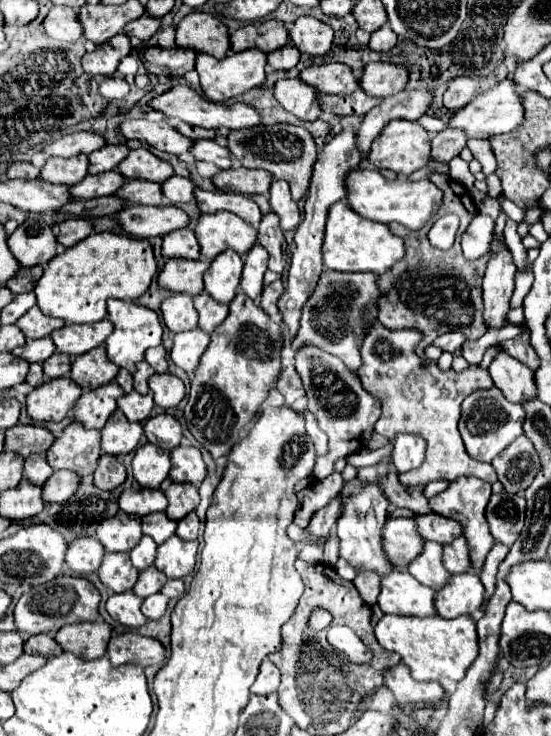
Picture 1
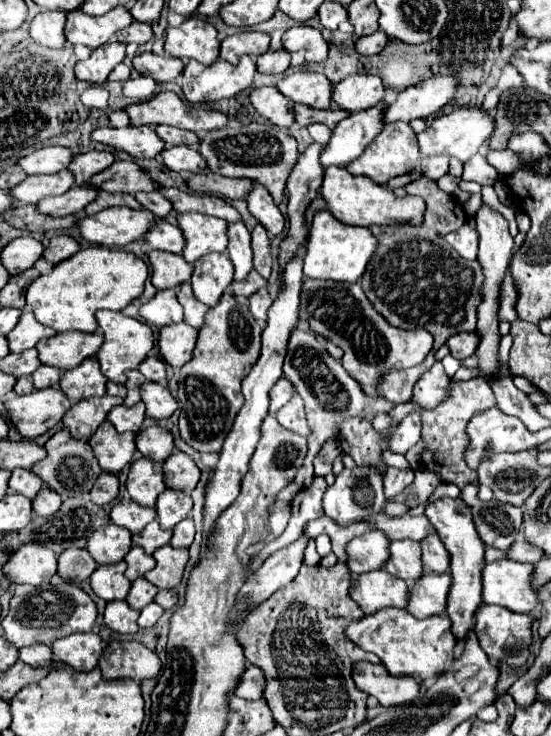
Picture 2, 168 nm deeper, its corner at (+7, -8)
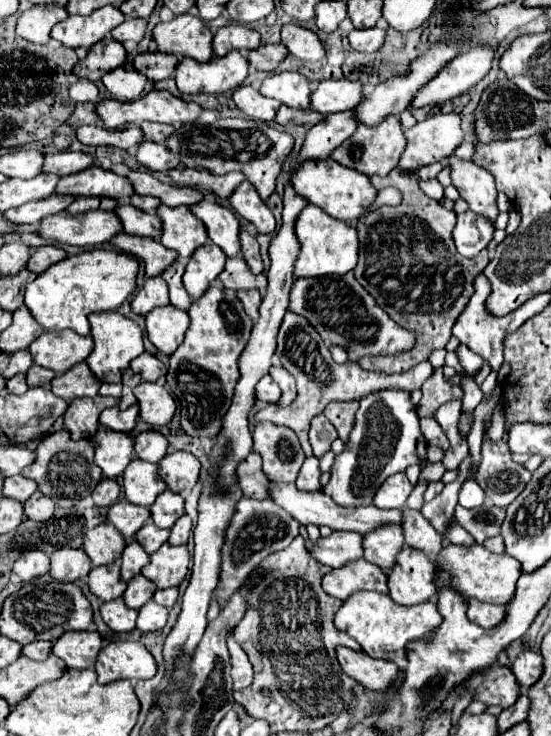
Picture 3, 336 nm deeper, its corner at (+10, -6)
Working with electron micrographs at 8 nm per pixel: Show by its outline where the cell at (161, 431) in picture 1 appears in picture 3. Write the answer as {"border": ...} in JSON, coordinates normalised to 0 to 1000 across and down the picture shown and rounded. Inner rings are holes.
{"border":[[[261,586],[243,596],[243,613],[250,624],[269,626],[269,629],[287,629],[305,610],[305,599],[294,588],[287,586]]]}

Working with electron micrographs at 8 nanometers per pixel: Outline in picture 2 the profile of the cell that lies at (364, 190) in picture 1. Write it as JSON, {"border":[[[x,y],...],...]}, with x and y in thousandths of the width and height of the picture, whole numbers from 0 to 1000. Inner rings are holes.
{"border":[[[593,227],[583,265],[593,273],[593,284],[612,295],[619,303],[630,306],[652,306],[652,308],[673,308],[673,306],[717,306],[717,303],[746,303],[757,306],[764,295],[771,292],[771,276],[760,268],[739,265],[731,270],[717,268],[713,260],[699,257],[695,251],[684,251],[670,240],[637,238],[626,227]]]}

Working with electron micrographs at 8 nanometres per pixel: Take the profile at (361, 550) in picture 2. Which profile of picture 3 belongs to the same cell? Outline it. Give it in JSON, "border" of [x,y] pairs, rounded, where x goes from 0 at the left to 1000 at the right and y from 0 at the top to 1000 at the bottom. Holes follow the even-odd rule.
{"border":[[[603,721],[595,730],[577,730],[577,735],[570,738],[570,746],[563,740],[559,749],[563,749],[563,757],[574,760],[574,762],[581,762],[584,768],[617,770],[628,762],[657,757],[657,727],[653,724],[635,724],[635,721]]]}

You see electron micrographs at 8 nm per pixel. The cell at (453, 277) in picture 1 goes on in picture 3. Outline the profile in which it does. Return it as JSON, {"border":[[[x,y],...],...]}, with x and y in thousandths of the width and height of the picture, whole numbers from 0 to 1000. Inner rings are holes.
{"border":[[[715,230],[701,240],[672,243],[682,257],[711,251],[730,262],[722,281],[690,281],[650,298],[646,314],[653,327],[650,360],[642,365],[650,385],[675,398],[686,414],[726,444],[755,452],[748,474],[708,482],[708,488],[650,488],[661,501],[693,501],[701,507],[730,507],[777,488],[788,474],[802,474],[820,458],[820,442],[857,401],[857,382],[889,355],[886,341],[860,352],[835,349],[820,327],[828,289],[806,284],[795,273],[780,270],[759,254],[759,246],[740,235]]]}

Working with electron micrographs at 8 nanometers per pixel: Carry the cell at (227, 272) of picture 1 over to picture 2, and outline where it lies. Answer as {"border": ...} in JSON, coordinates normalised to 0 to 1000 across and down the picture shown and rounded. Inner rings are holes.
{"border":[[[383,344],[354,357],[354,368],[347,376],[354,404],[390,417],[405,401],[405,395],[423,385],[423,357],[412,344]]]}

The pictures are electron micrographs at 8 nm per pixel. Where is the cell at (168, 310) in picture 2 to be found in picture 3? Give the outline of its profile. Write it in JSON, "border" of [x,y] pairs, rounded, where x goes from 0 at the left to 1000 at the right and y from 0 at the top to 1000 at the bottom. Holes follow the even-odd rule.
{"border":[[[283,374],[283,376],[265,376],[261,390],[247,398],[240,406],[240,423],[250,428],[265,428],[279,417],[298,417],[305,414],[305,387],[301,382]]]}

